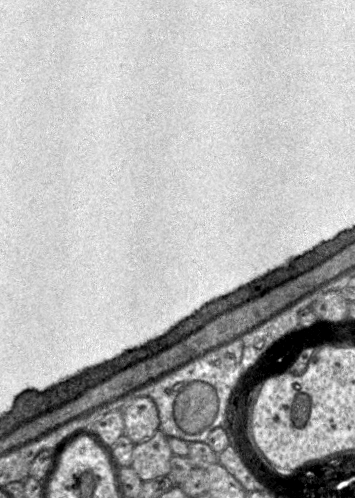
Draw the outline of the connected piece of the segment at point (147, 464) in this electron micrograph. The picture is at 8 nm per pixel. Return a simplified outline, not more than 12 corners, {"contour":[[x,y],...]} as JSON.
{"contour":[[159,430],[134,445],[130,467],[142,481],[170,476],[169,438]]}

